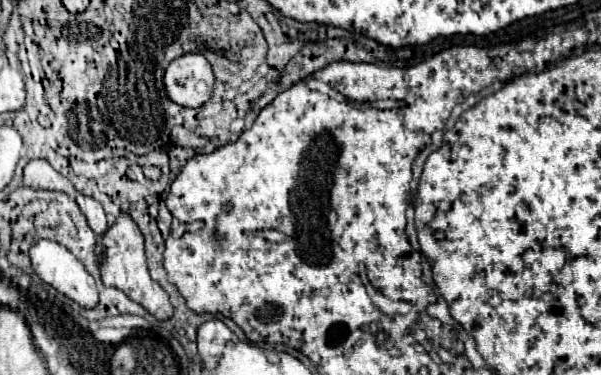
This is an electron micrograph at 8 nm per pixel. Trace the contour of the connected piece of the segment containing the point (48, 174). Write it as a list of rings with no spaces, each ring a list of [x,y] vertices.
[[[33,159],[27,163],[23,171],[23,183],[33,189],[49,189],[49,191],[63,191],[69,197],[77,195],[73,183],[63,177],[59,171],[55,171],[45,159]]]

